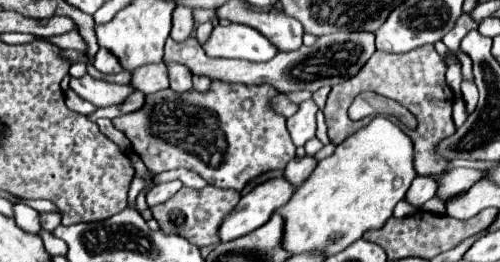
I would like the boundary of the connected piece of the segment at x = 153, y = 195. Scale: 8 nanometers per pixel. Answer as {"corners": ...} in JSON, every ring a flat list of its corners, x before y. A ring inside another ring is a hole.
{"corners":[[169,181,169,183,161,183,161,185,155,185,149,193,147,193,147,205,153,207,153,205,159,205,159,203,165,203,169,197,173,197,179,189,181,189,181,181]]}

